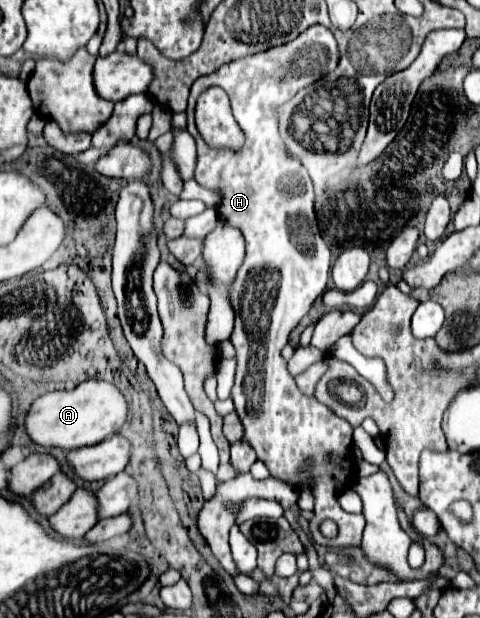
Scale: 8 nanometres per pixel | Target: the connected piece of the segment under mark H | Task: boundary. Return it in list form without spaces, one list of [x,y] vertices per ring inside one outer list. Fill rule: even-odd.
[[[321,24],[309,26],[293,42],[229,62],[211,76],[197,78],[191,86],[187,130],[197,140],[195,180],[219,194],[219,202],[215,204],[219,218],[239,228],[245,238],[245,260],[229,286],[229,300],[235,312],[231,342],[237,350],[237,374],[231,398],[239,414],[231,412],[223,422],[223,434],[233,444],[231,466],[237,468],[237,474],[247,474],[259,458],[273,478],[289,482],[297,490],[305,488],[305,480],[313,482],[315,508],[309,520],[313,540],[331,548],[355,548],[361,544],[365,518],[363,514],[345,512],[337,502],[339,494],[357,482],[357,468],[351,456],[353,428],[313,396],[301,394],[287,372],[287,362],[281,358],[281,348],[287,344],[291,330],[327,288],[331,250],[317,228],[311,178],[303,164],[287,152],[279,136],[275,108],[291,100],[301,88],[335,70],[337,62],[337,41],[331,30]],[[295,60],[297,68],[293,70],[291,62]],[[211,84],[221,86],[229,94],[233,116],[245,134],[245,144],[239,152],[211,148],[195,126],[195,100]],[[307,458],[313,462],[305,468],[307,474],[303,476],[301,462]],[[325,518],[335,520],[339,526],[335,540],[327,540],[319,532],[319,522]]]

